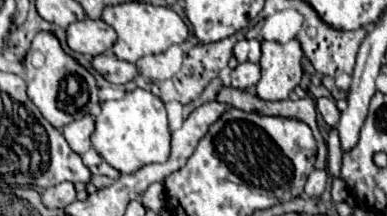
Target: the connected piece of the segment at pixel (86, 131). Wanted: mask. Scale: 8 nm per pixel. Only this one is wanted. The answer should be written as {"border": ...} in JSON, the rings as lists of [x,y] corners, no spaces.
{"border":[[[82,117],[80,121],[74,121],[74,125],[66,125],[66,129],[62,129],[62,135],[68,141],[70,149],[76,151],[78,155],[84,155],[90,149],[90,135],[92,133],[94,133],[94,119],[92,117]]]}

